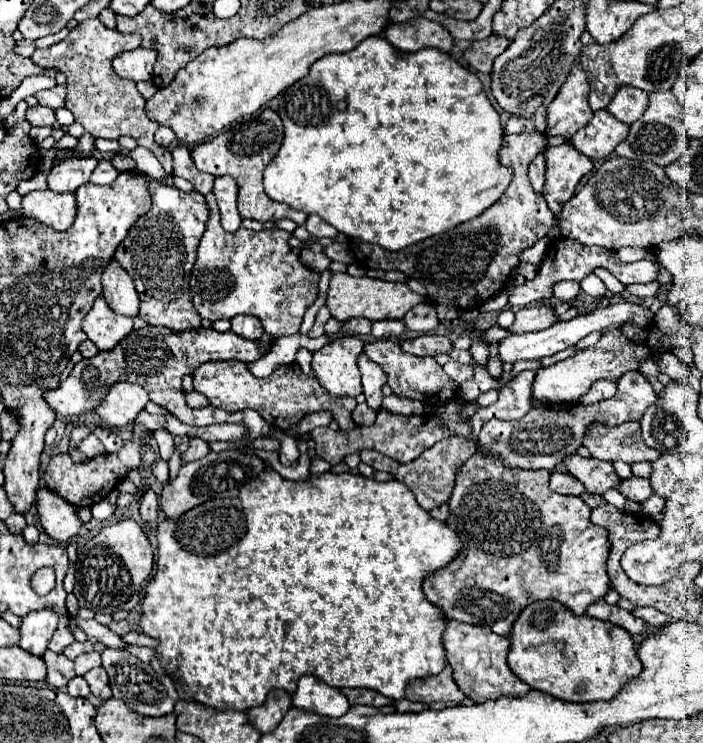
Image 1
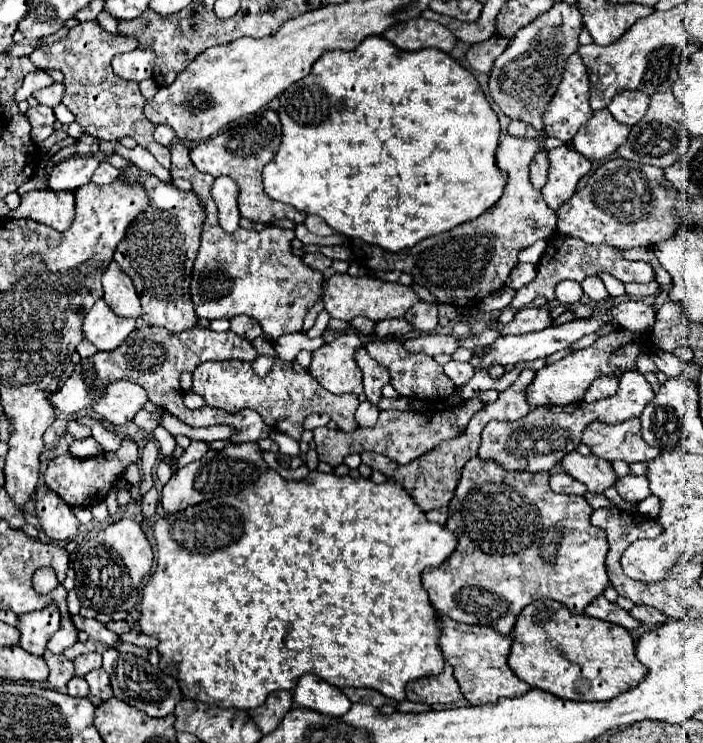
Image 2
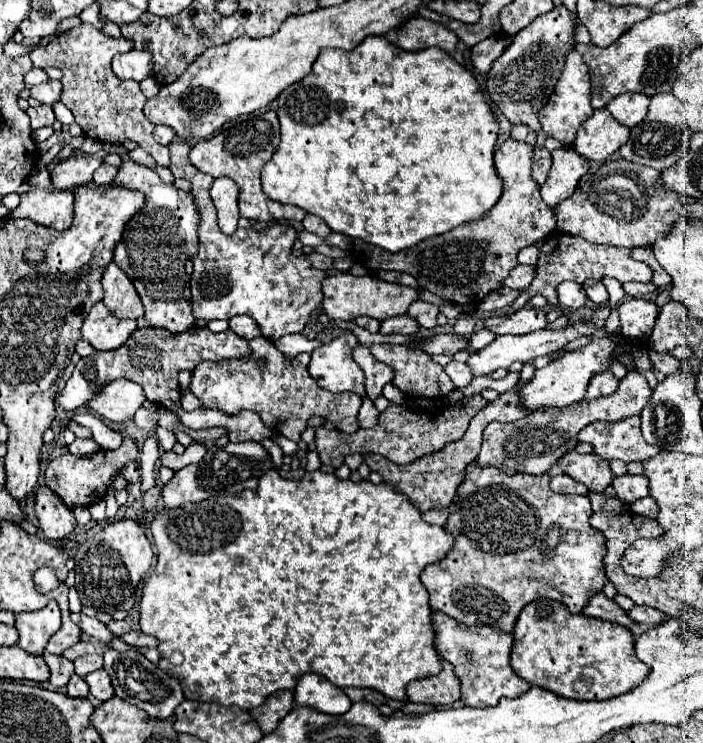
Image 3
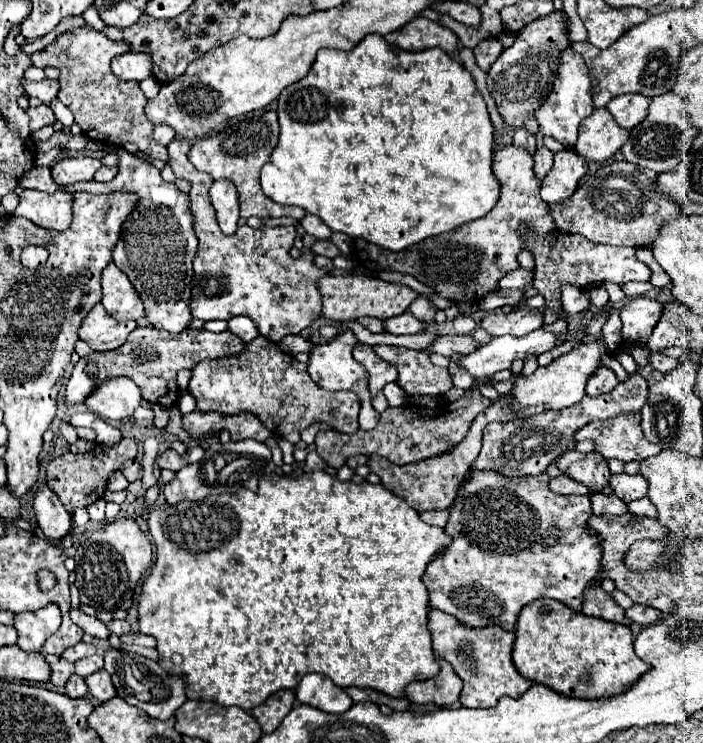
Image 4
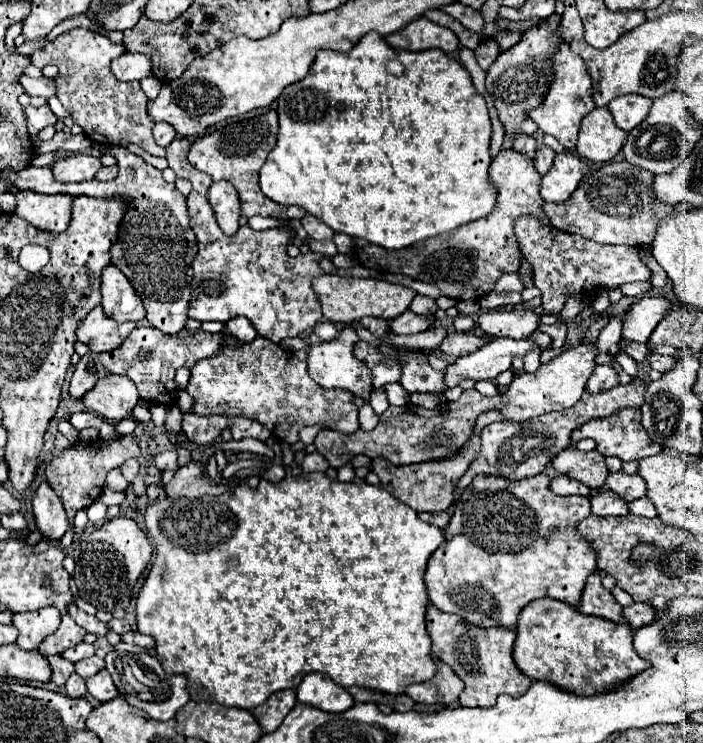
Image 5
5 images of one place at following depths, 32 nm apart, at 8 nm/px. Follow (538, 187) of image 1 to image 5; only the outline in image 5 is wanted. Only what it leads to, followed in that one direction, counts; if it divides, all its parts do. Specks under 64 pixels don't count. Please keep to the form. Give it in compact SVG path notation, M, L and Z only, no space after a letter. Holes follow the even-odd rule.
M540 146L536 150L536 158L534 158L534 168L540 176L544 176L550 168L552 168L552 160L554 160L554 152L548 146Z

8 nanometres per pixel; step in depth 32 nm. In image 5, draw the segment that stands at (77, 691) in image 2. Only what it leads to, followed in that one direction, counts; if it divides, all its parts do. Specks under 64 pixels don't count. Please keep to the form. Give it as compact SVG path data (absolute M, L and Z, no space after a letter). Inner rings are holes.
M72 674L66 682L66 694L70 698L82 698L86 696L86 682L78 676L78 674Z

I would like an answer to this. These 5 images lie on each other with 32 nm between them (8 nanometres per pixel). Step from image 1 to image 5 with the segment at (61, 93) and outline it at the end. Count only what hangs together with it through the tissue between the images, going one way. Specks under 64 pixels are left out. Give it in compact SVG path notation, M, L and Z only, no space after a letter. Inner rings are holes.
M22 76L20 78L20 84L24 86L26 94L30 96L40 96L44 100L50 100L54 94L56 94L56 86L54 86L54 80L32 80L28 76Z

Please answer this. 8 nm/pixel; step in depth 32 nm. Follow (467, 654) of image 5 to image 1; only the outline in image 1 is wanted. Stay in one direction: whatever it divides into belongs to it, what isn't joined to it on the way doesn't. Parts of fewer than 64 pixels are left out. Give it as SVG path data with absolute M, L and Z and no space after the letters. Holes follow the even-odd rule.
M448 620L444 632L444 648L446 648L448 664L452 666L454 672L452 674L454 682L474 702L486 702L498 696L526 696L526 692L530 690L530 686L524 684L520 678L516 678L506 664L510 640L496 636L488 626L472 626L472 624Z

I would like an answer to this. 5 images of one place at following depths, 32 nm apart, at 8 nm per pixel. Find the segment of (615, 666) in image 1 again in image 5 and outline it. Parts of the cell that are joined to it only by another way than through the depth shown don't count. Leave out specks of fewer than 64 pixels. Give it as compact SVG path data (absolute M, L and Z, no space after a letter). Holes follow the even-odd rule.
M540 598L530 602L518 618L514 662L532 680L544 680L576 696L614 692L648 668L632 646L632 628L608 620L584 616L564 602Z

